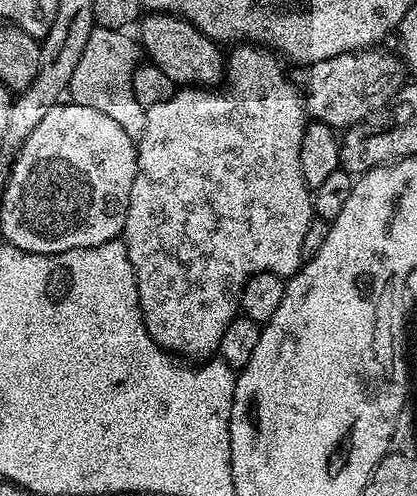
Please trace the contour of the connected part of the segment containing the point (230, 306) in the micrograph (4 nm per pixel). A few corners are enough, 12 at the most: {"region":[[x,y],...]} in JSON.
{"region":[[238,44],[147,109],[124,231],[157,346],[206,360],[302,269],[304,99]]}

